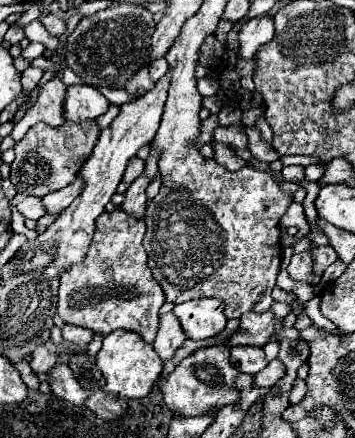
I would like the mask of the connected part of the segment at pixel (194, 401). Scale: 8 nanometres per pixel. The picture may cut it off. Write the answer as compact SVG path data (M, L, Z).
M220 343L198 349L182 359L176 369L160 383L164 403L170 407L170 411L174 411L174 415L208 415L208 411L220 411L220 407L236 403L236 399L240 399L240 391L236 391L236 379L240 371L230 365L228 357L228 343Z

